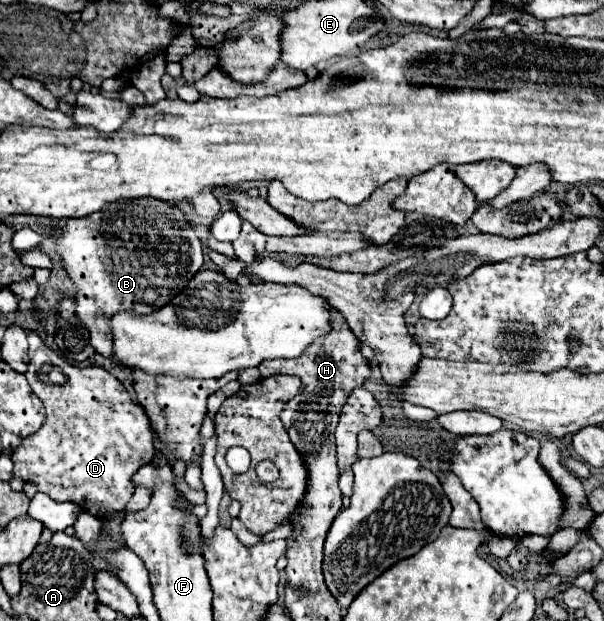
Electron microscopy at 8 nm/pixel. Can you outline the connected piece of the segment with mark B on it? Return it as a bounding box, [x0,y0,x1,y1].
[42,199,202,359]

